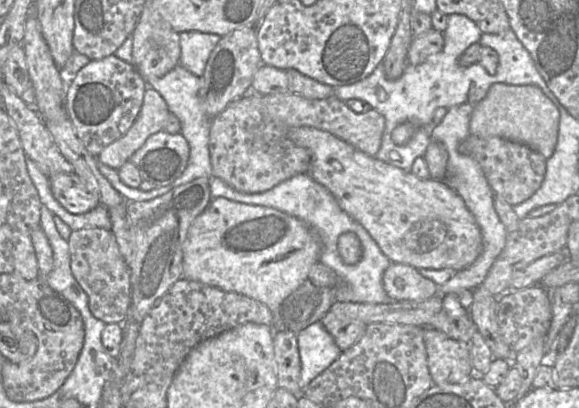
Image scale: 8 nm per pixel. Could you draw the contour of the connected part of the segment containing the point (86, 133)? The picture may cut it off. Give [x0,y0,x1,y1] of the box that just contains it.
[66,54,146,157]

